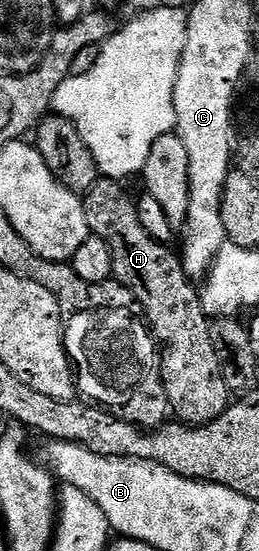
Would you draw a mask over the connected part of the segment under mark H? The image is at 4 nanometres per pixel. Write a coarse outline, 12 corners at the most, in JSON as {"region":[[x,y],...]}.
{"region":[[101,177],[87,225],[141,306],[172,414],[231,406],[211,319],[182,256]]}

